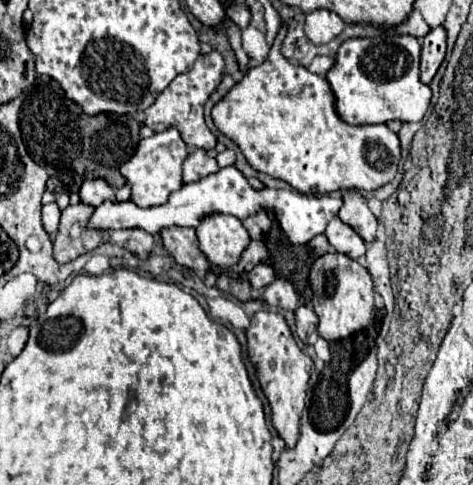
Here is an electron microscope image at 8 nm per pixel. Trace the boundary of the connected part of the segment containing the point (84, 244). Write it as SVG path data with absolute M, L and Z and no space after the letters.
M77 203L77 205L69 205L61 213L59 231L57 231L57 237L53 243L55 245L53 255L59 263L69 263L69 261L77 259L79 255L91 253L107 239L105 231L89 227L89 219L91 219L93 211L95 211L95 207Z

